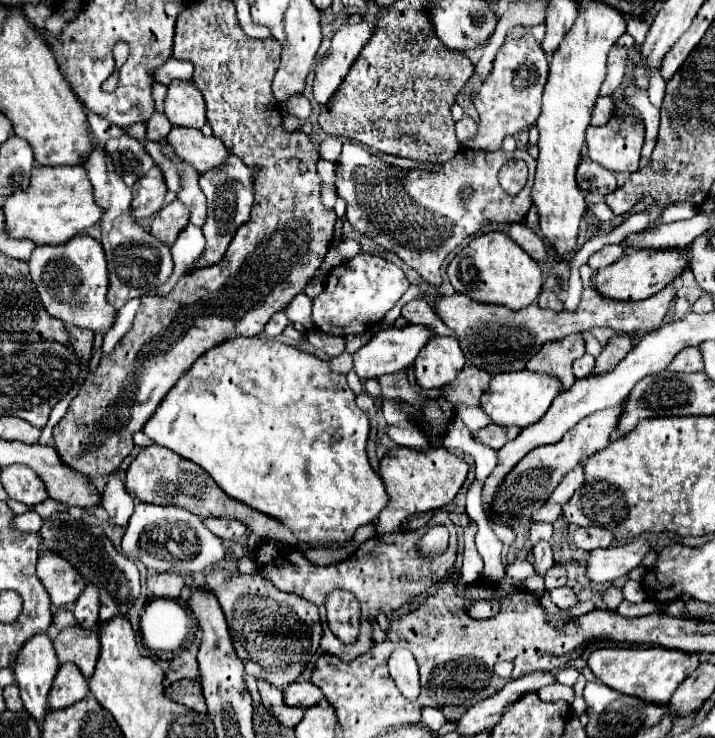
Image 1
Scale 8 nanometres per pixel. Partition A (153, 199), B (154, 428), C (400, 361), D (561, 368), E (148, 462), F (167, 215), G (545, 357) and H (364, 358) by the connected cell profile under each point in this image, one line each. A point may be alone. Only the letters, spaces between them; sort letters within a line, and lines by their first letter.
A
B
C H
D G
E
F

